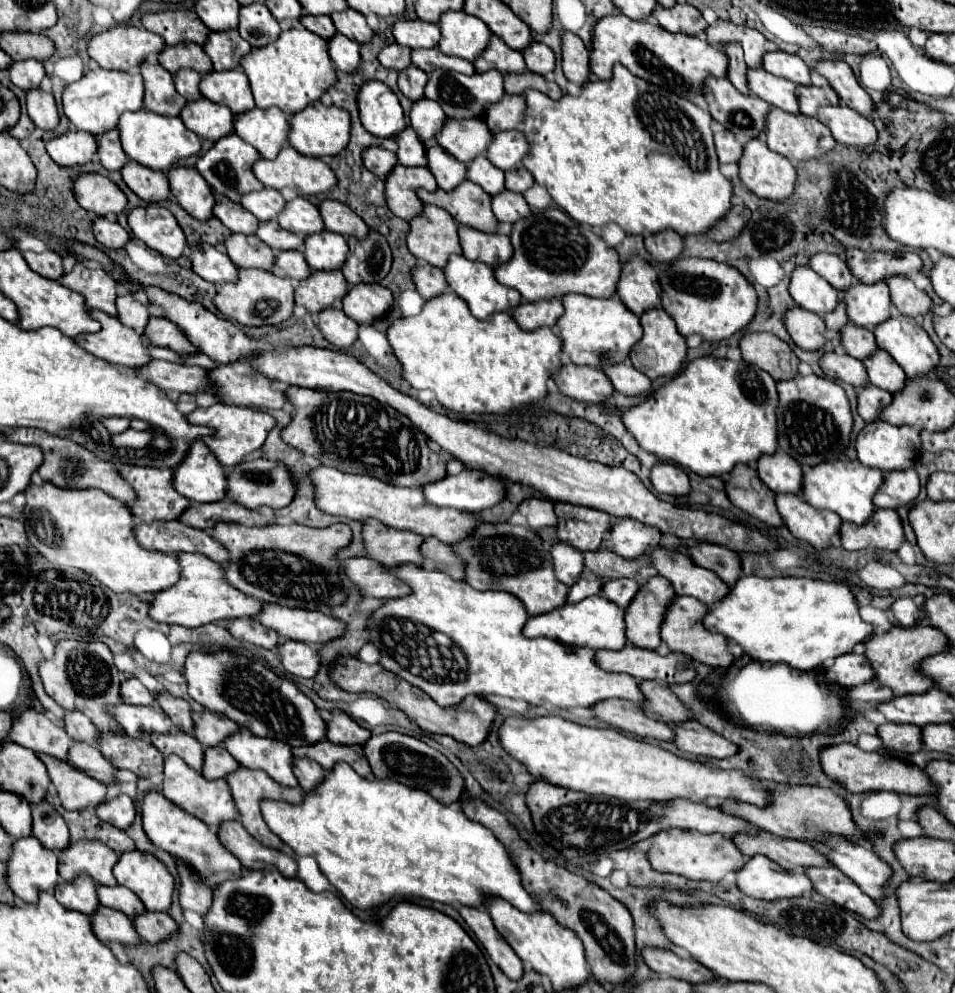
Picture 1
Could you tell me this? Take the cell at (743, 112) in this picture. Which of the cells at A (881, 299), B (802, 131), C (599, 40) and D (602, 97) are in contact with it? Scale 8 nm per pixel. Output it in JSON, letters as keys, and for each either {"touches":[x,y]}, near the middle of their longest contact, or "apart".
{"A":"apart","B":{"touches":[763,122]},"C":{"touches":[702,87]},"D":{"touches":[710,116]}}

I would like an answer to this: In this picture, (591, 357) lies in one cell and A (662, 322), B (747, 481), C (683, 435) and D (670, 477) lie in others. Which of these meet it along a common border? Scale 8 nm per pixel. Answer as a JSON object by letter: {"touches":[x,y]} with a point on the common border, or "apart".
{"A":{"touches":[638,339]},"B":"apart","C":"apart","D":"apart"}

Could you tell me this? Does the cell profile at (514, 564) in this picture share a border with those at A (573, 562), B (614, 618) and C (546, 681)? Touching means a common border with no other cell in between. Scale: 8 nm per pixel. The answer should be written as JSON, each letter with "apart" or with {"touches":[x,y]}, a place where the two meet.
{"A":{"touches":[554,571]},"B":{"touches":[550,611]},"C":{"touches":[503,591]}}

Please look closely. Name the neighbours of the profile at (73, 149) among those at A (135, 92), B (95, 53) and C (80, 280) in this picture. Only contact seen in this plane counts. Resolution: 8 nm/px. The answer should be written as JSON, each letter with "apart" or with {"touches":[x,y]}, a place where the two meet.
{"A":{"touches":[84,130]},"B":"apart","C":"apart"}

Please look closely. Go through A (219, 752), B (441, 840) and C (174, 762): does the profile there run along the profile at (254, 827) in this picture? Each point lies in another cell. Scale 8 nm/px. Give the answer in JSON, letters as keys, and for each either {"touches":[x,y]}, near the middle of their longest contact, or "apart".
{"A":{"touches":[230,771]},"B":{"touches":[266,823]},"C":{"touches":[231,797]}}

